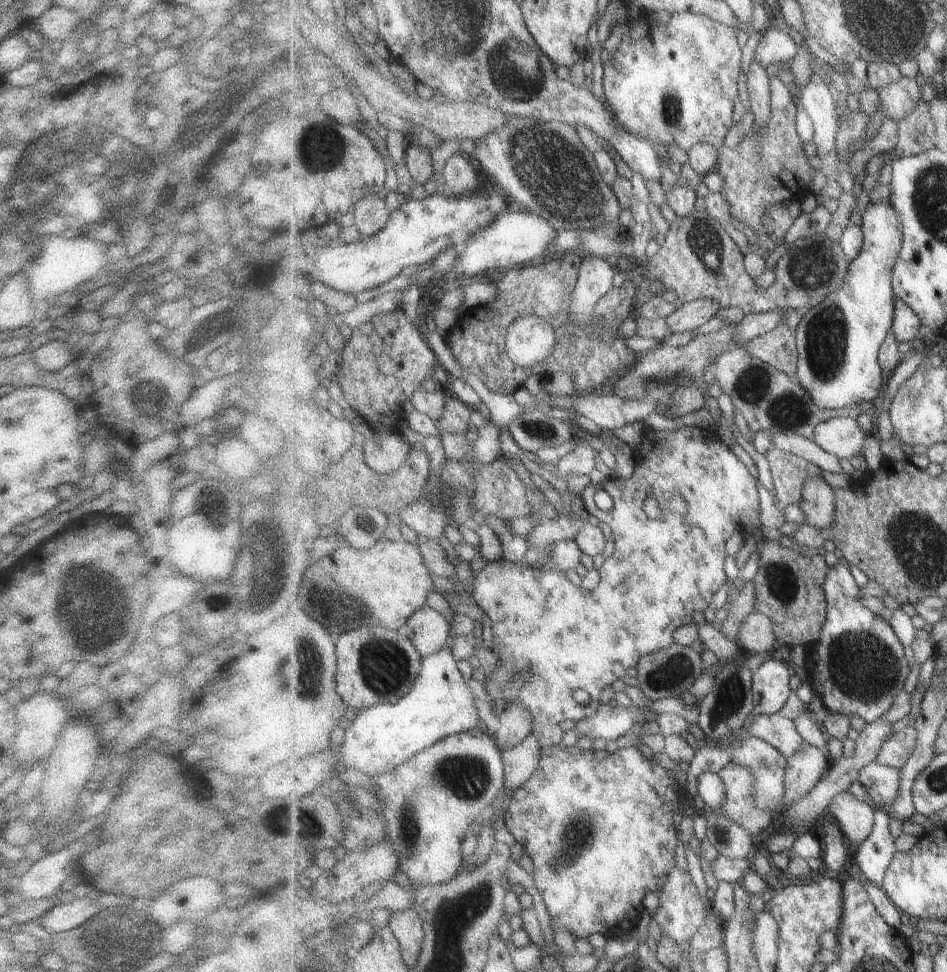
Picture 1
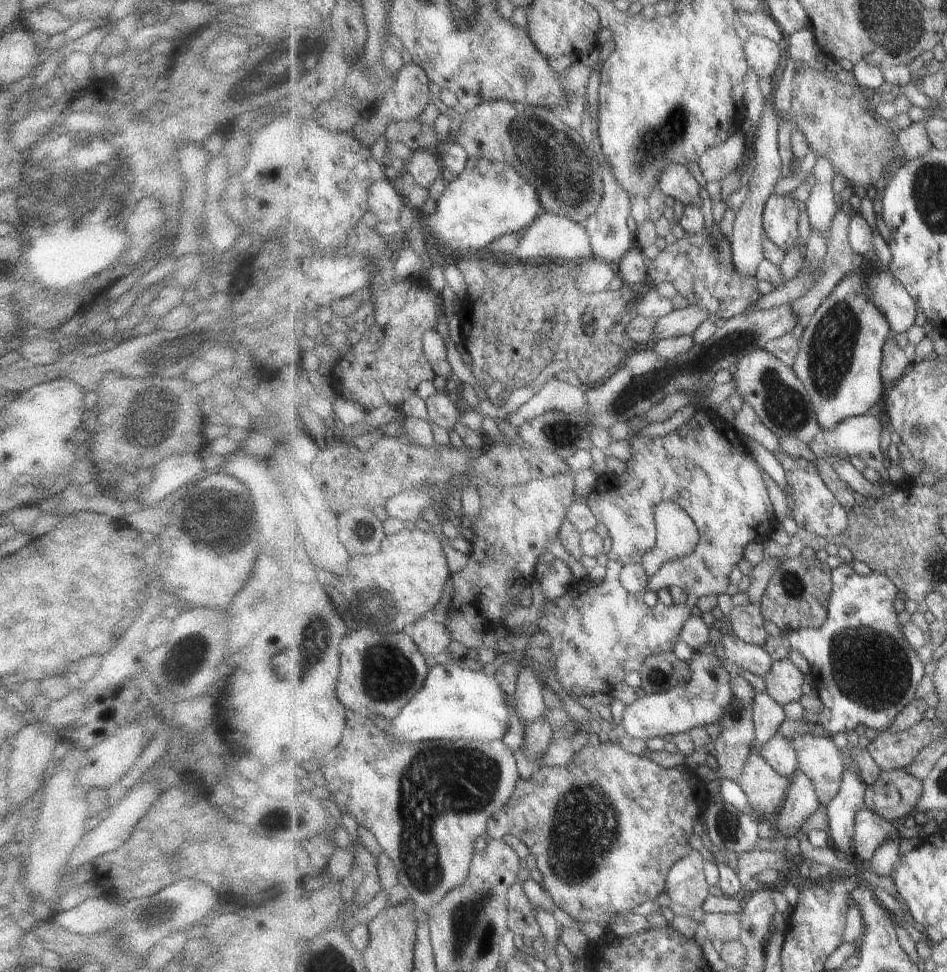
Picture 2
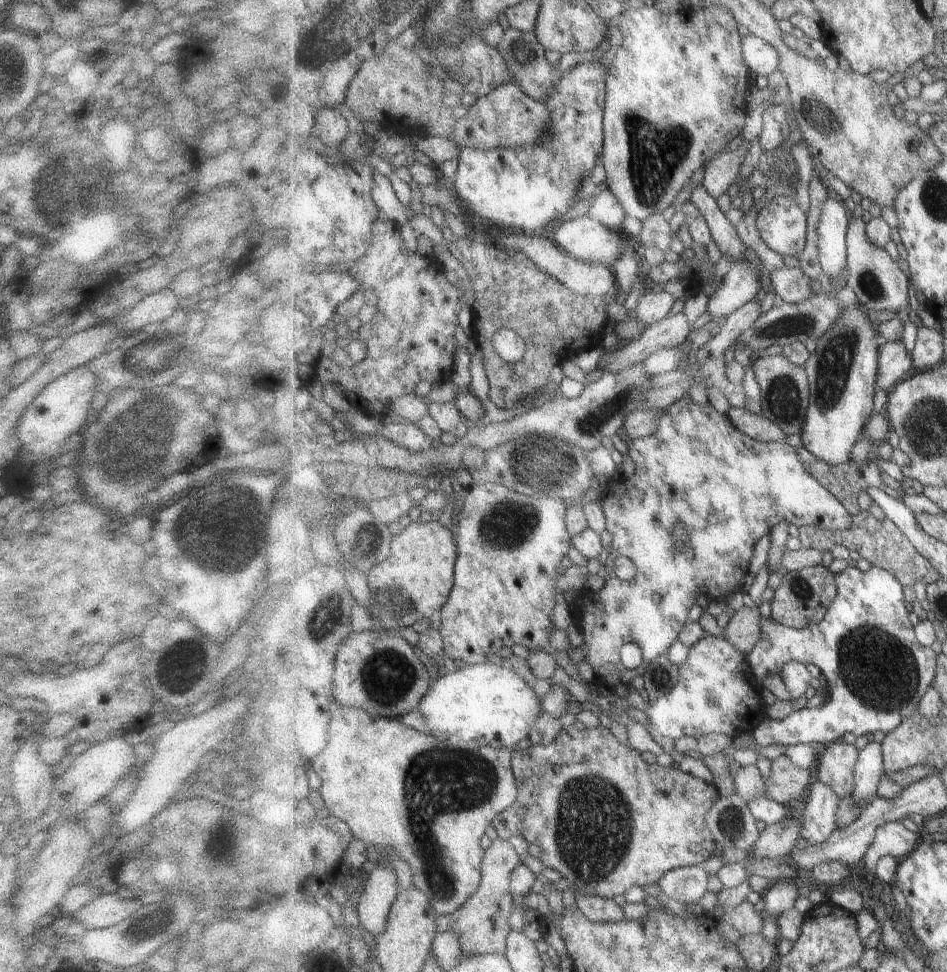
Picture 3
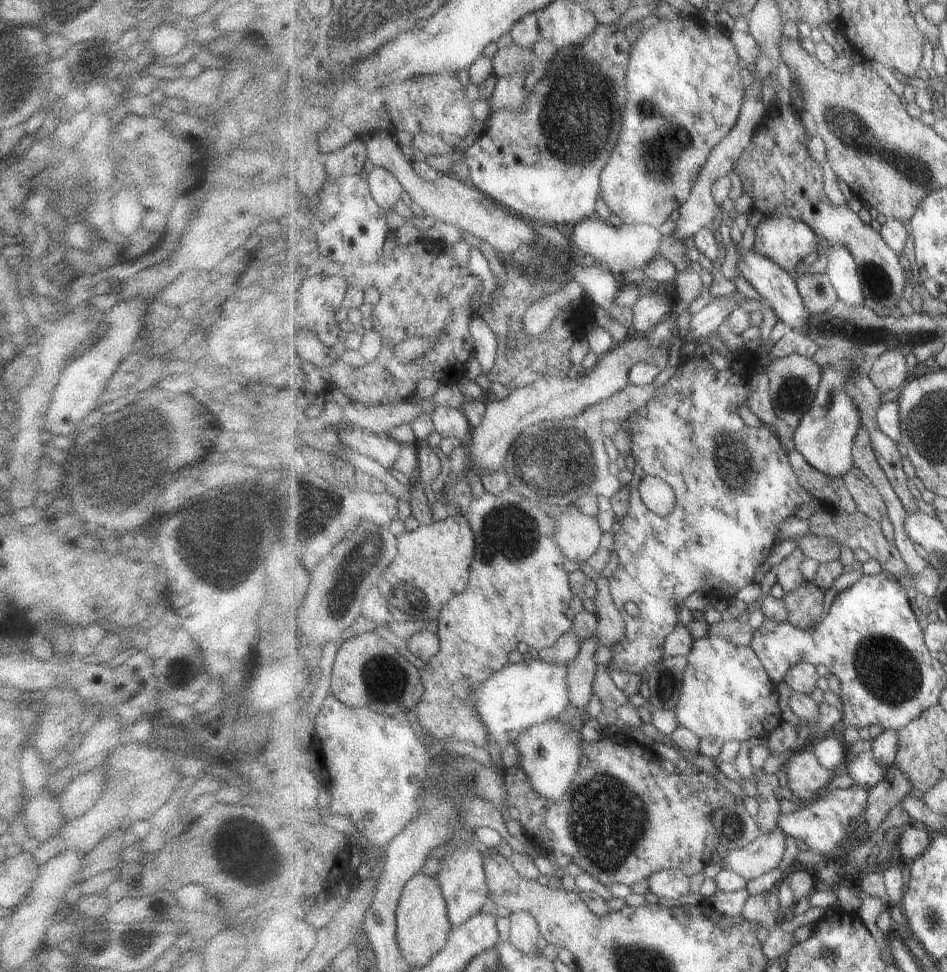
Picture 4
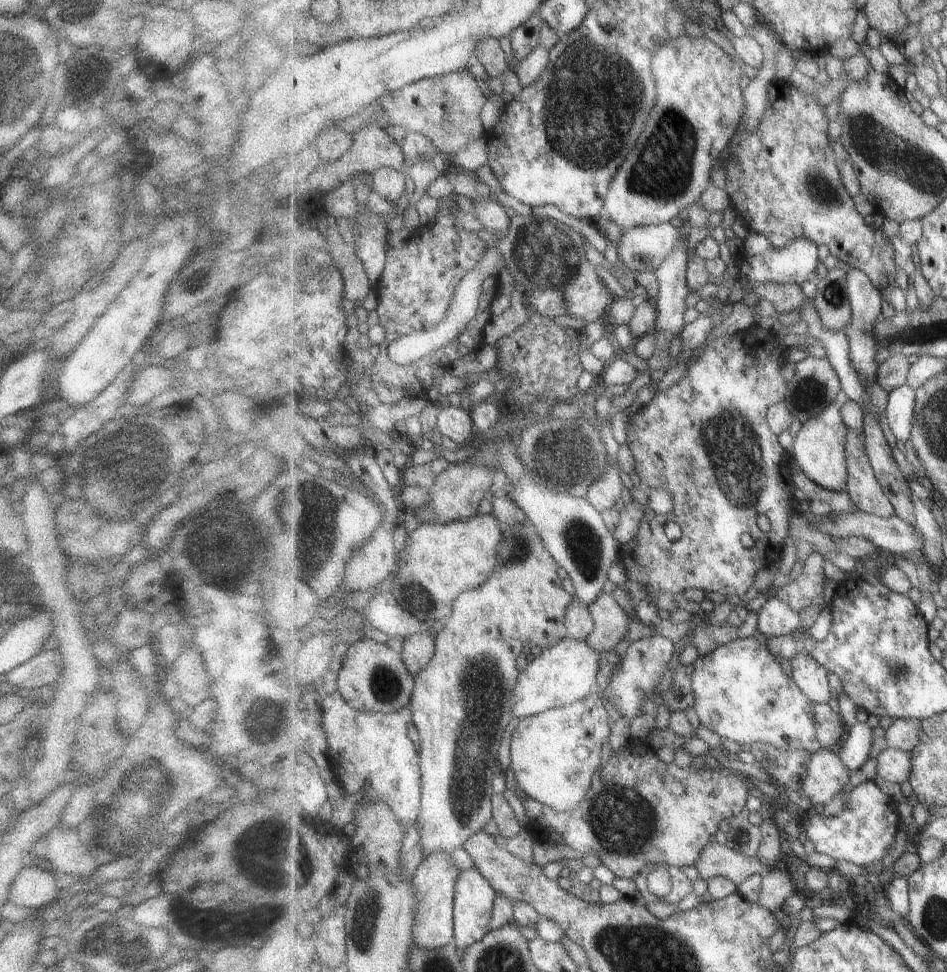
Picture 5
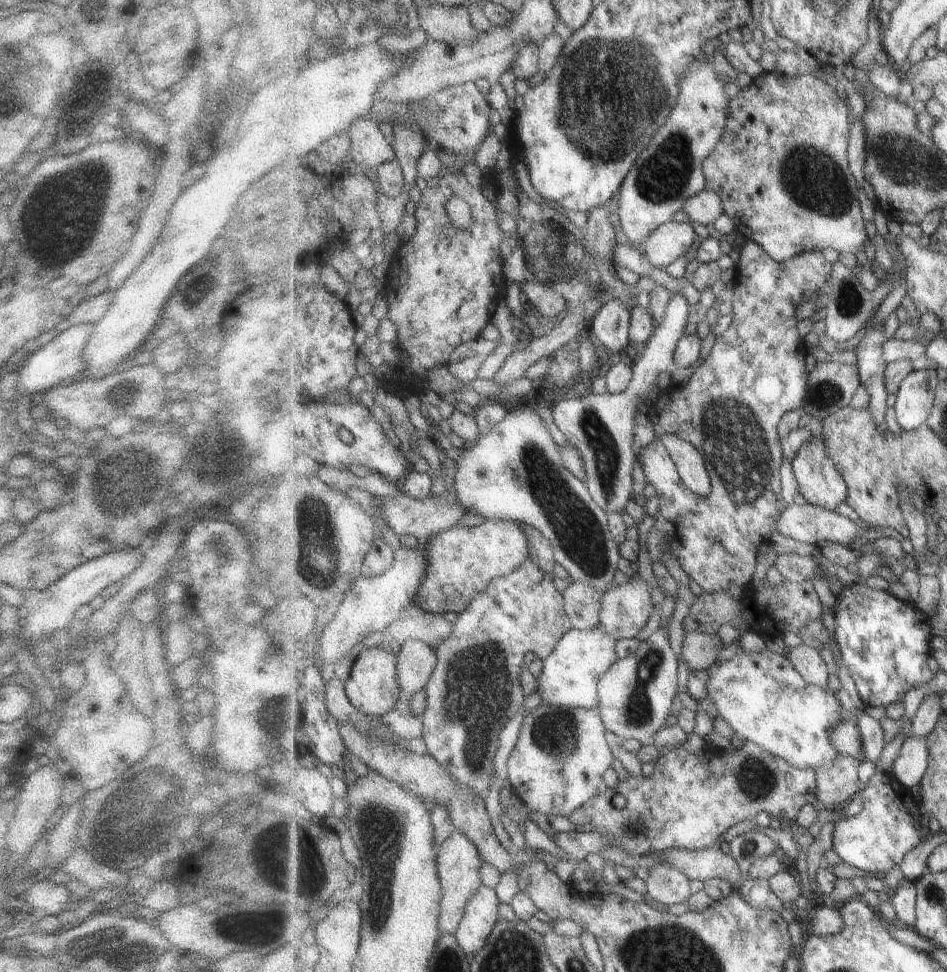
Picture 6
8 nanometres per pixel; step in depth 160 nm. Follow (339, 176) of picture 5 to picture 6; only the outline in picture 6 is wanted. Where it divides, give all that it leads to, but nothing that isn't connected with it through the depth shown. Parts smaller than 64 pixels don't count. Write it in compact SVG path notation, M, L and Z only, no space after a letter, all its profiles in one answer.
M360 117L348 128L352 140L350 158L367 168L379 168L382 164L396 158L396 152L379 130L378 121L373 117Z

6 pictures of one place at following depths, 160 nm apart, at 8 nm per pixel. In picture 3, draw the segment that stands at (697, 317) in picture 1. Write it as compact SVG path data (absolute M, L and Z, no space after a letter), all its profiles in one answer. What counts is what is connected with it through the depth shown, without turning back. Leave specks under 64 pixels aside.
M683 311L648 325L636 339L622 343L610 351L603 374L617 374L627 367L644 363L659 349L670 349L683 344L691 332L691 322Z

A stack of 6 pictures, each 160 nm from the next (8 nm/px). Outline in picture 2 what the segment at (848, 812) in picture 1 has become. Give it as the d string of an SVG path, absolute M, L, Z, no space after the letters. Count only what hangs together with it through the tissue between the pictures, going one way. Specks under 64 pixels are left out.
M868 807L859 811L856 818L854 848L863 860L870 862L878 849L894 835L899 836L897 824L875 814Z

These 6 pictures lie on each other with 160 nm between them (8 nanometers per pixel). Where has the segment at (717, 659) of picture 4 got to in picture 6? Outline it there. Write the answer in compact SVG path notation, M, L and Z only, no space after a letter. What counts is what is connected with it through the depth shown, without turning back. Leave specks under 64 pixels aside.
M769 649L760 653L738 650L735 658L714 664L707 672L711 703L742 740L753 741L800 769L827 769L840 756L831 740L833 727L857 714L843 711L835 691L807 682L788 656Z

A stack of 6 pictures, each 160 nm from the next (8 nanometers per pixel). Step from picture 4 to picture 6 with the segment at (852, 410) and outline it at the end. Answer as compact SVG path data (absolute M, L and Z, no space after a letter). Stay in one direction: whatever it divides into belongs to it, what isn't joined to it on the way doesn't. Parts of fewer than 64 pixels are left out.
M822 432L819 436L813 436L810 442L800 447L793 458L794 476L798 482L799 492L802 493L807 503L835 511L839 504L846 502L849 488L835 461L829 456Z

